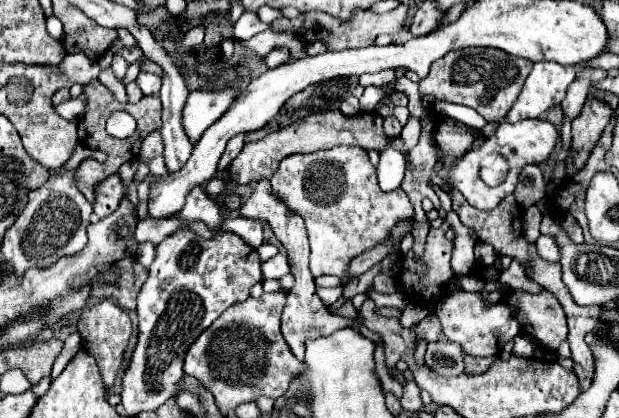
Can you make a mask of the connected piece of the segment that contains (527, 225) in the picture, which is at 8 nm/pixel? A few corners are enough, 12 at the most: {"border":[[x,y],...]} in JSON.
{"border":[[532,205],[523,211],[522,228],[530,243],[540,236],[543,214]]}

